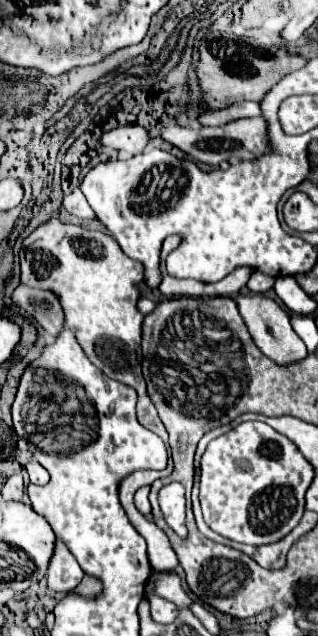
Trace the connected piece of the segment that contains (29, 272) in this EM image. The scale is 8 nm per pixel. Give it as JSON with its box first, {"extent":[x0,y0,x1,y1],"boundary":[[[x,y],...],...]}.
{"extent":[20,216,174,514],"boundary":[[[56,216],[36,226],[32,234],[22,240],[20,284],[38,290],[48,290],[58,298],[64,312],[64,326],[76,334],[76,340],[80,342],[84,354],[108,378],[124,382],[138,392],[136,412],[140,424],[158,434],[167,447],[169,459],[164,470],[138,470],[128,474],[128,478],[122,478],[118,492],[126,514],[132,514],[132,496],[138,488],[152,484],[156,478],[170,475],[174,468],[168,434],[146,392],[146,382],[140,370],[140,326],[144,316],[136,308],[140,296],[136,282],[143,280],[143,277],[143,265],[128,258],[114,242],[114,238],[70,222],[62,222]]]}

